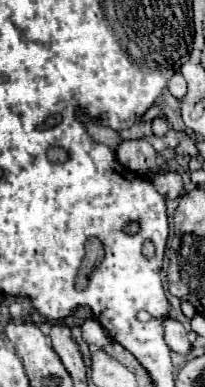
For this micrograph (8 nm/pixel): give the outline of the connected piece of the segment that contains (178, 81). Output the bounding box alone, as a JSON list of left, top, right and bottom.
[169,74,187,100]

